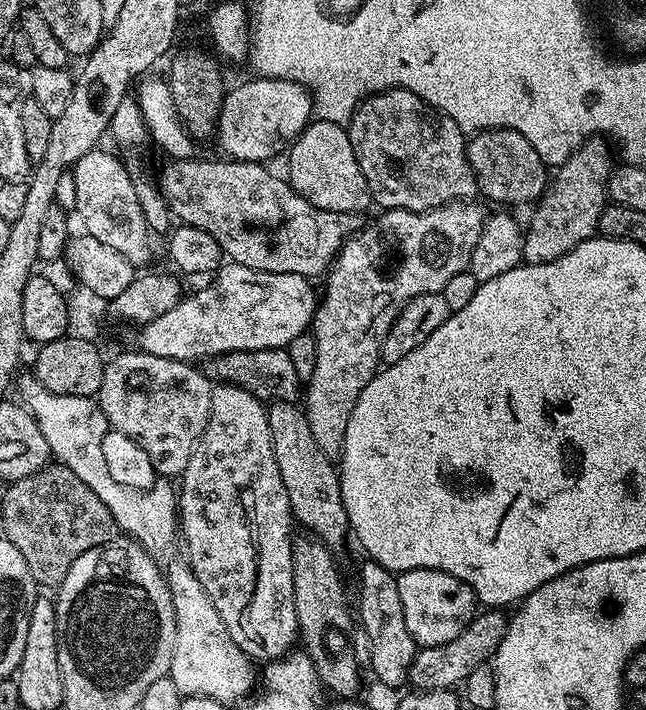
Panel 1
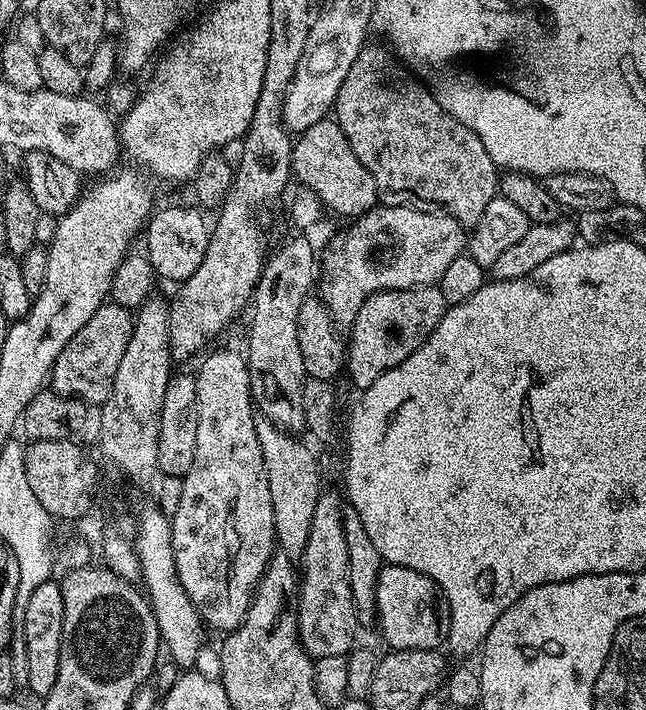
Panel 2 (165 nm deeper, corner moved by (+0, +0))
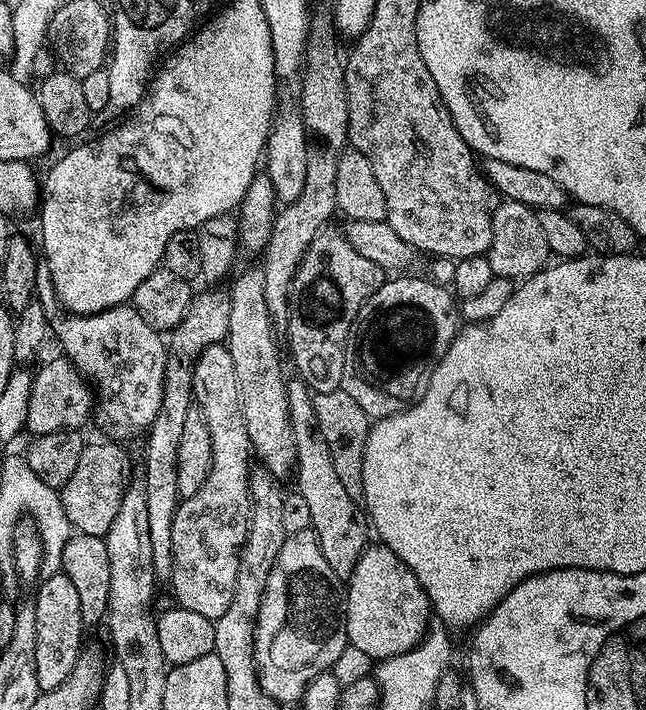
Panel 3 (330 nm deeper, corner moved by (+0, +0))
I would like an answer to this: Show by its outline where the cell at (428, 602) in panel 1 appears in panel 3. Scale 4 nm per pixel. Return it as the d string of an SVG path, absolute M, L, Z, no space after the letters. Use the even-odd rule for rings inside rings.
M369 543L354 566L354 574L346 581L346 634L348 643L370 654L374 662L389 660L415 648L423 640L434 613L426 590L414 578L414 570L386 545Z

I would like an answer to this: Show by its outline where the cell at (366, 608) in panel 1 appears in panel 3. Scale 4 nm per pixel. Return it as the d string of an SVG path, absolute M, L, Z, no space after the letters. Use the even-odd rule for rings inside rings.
M299 378L289 379L287 385L290 422L296 443L295 487L310 505L312 519L310 527L322 546L322 554L326 557L330 570L334 570L340 581L346 582L354 574L358 558L370 543L368 537L370 521L365 509L358 503L357 497L346 494L346 486L342 486L342 481L334 470L334 458L330 458L330 446L326 446L326 438L322 438L322 430L318 426L318 414L315 413L312 401L313 393Z

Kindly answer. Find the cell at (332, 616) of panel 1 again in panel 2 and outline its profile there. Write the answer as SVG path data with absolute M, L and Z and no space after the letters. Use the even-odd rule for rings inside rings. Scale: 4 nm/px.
M267 418L257 419L256 429L270 482L270 498L274 502L278 548L296 562L306 550L306 542L310 538L310 522L314 522L314 508L320 501L320 464L316 461L315 454L300 441L299 435L284 431Z

